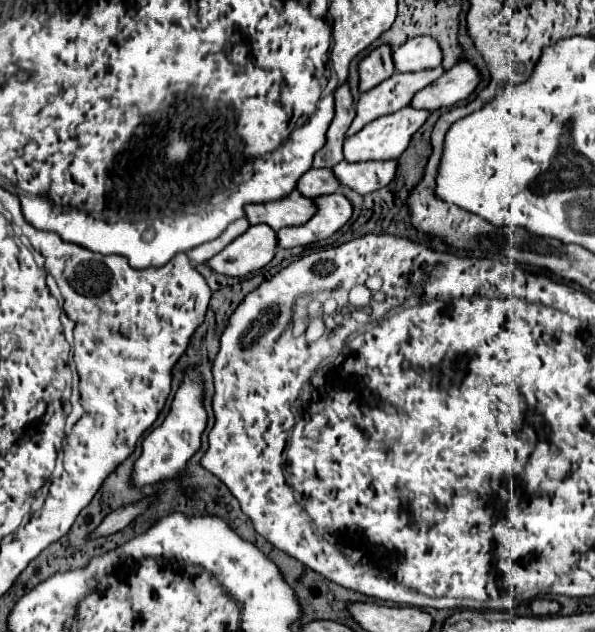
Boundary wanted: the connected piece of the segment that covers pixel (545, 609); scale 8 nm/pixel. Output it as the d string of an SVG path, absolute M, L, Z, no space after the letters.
M535 599L531 603L531 611L533 615L555 615L561 611L561 605L553 599Z

